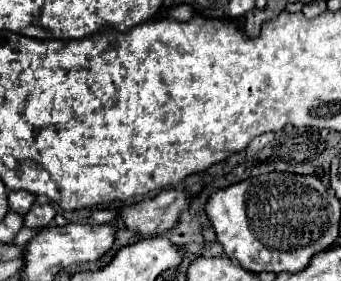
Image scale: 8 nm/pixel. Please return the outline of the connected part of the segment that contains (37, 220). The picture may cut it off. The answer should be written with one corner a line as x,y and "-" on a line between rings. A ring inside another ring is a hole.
33,203
33,209
25,215
25,227
41,229
47,227
55,217
55,209
49,203

